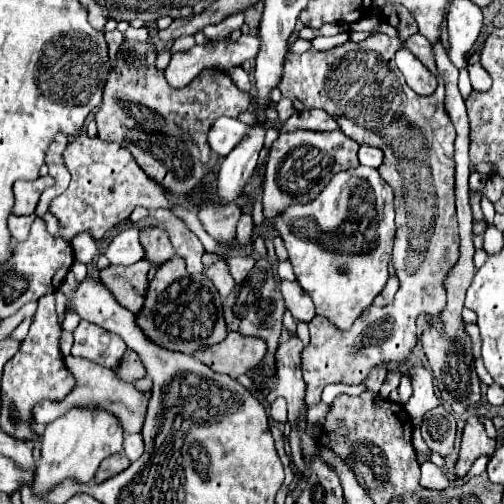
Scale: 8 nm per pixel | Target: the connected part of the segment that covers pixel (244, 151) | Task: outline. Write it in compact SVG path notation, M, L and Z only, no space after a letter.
M255 126L249 130L247 138L243 138L243 142L223 158L217 182L217 198L221 204L229 204L235 198L243 196L243 188L255 172L257 158L263 148L263 138L265 130L261 126Z

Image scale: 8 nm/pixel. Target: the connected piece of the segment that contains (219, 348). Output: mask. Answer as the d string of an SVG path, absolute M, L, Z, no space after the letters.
M229 332L229 336L203 350L195 352L195 358L205 362L211 370L219 374L229 374L239 378L255 368L267 356L267 342L257 336L243 336L239 332Z

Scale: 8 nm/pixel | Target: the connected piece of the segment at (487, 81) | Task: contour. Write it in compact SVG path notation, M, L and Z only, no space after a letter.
M481 42L479 48L469 56L469 68L467 68L467 70L469 70L469 76L471 76L471 86L473 86L473 90L479 90L479 92L489 90L491 84L493 84L489 72L481 66L481 52L483 52L483 46L485 46L485 42Z

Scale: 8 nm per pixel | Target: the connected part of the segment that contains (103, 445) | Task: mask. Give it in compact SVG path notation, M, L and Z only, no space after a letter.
M75 408L65 416L47 424L43 440L41 440L41 460L39 468L35 468L35 482L31 486L33 494L39 498L47 498L49 492L65 480L75 480L77 484L87 484L93 480L99 464L123 450L123 428L117 418L109 412L95 408Z

